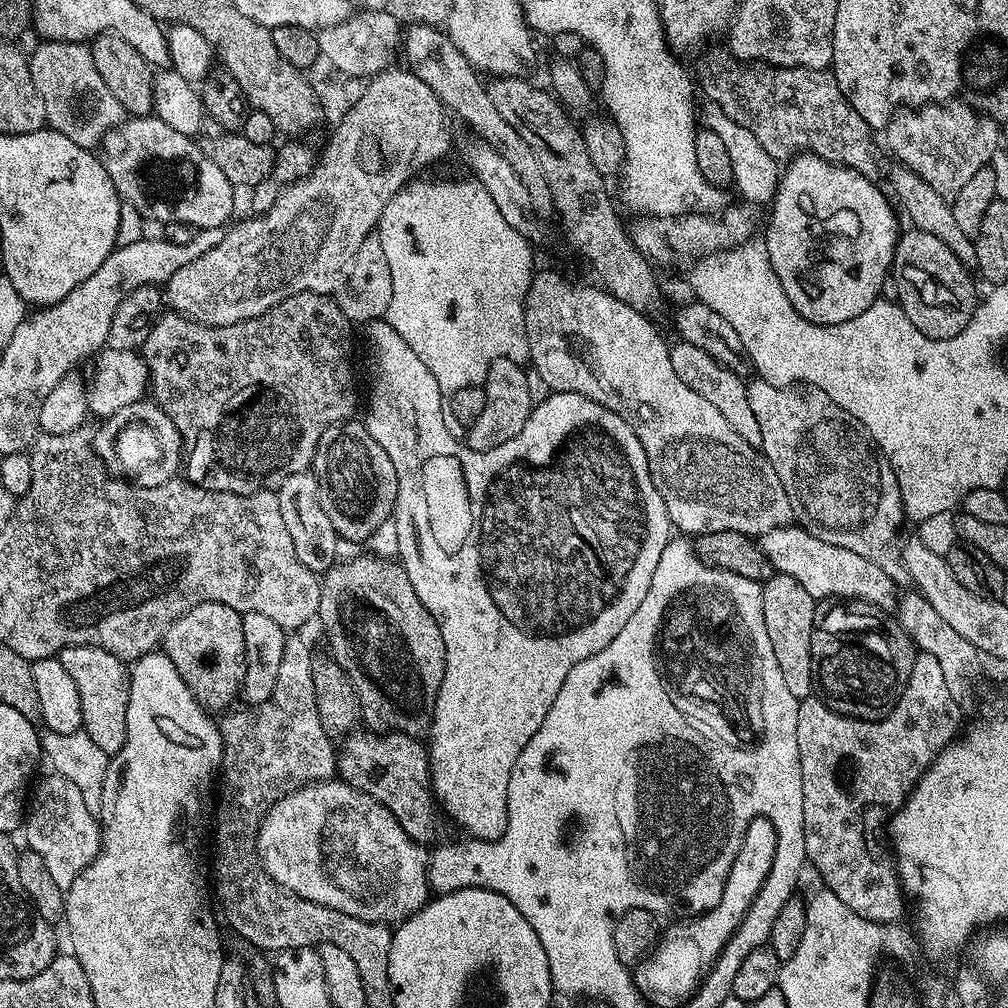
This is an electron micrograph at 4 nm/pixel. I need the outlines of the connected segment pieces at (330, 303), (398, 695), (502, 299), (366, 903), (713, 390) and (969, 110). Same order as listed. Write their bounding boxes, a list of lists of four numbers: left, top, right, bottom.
[[142,292,356,496],[318,554,446,738],[378,178,534,394],[258,778,430,926],[669,342,762,446],[883,102,1002,198]]

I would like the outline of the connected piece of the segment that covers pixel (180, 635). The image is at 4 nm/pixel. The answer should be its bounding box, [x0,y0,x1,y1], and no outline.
[162,602,246,713]

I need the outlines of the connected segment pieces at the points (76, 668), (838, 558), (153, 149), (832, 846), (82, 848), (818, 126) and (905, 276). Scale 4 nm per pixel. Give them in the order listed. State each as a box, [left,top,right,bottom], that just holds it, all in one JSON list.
[[58,644,130,754],[759,526,898,610],[102,114,237,230],[798,651,961,924],[22,774,100,889],[696,50,877,178],[890,227,978,340]]

